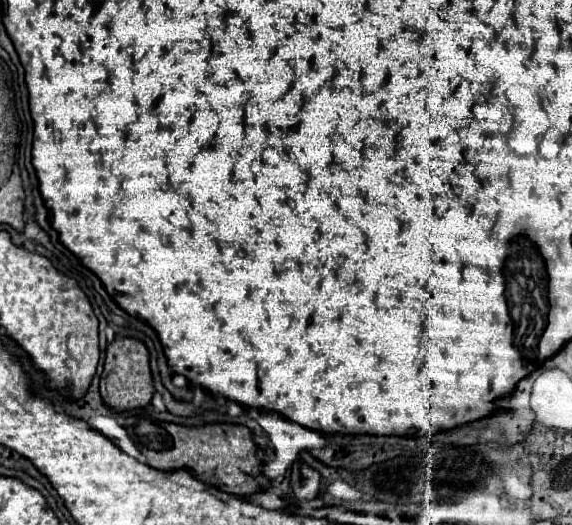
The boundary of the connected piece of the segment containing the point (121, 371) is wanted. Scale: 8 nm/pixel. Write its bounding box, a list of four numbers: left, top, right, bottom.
[100,338,154,410]

